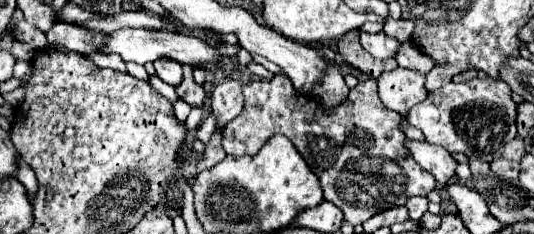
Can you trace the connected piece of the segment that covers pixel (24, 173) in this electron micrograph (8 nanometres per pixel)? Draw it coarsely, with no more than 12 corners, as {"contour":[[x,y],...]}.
{"contour":[[18,159],[20,183],[28,189],[30,201],[36,197],[38,181],[34,171]]}

